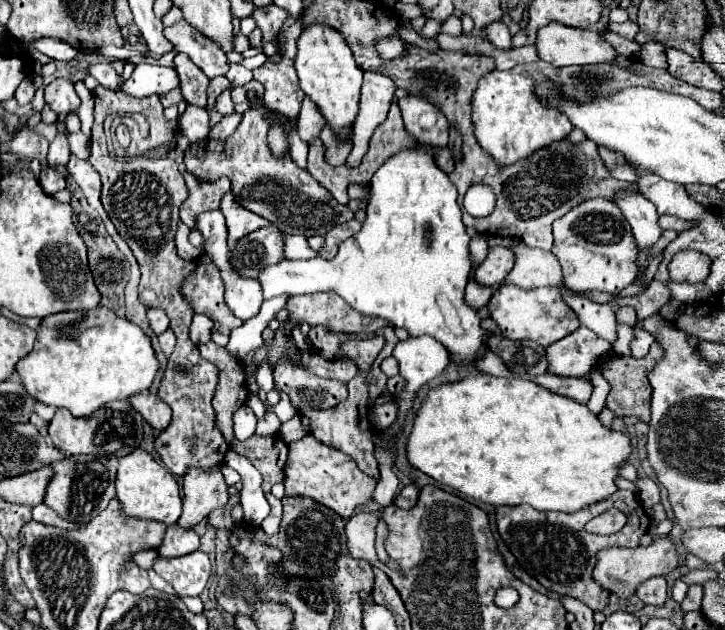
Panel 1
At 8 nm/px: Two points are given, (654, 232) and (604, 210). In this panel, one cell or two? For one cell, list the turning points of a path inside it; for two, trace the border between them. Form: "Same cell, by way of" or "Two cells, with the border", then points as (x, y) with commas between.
Two cells, with the border (613, 200), (626, 218), (626, 221), (630, 224), (640, 251)

